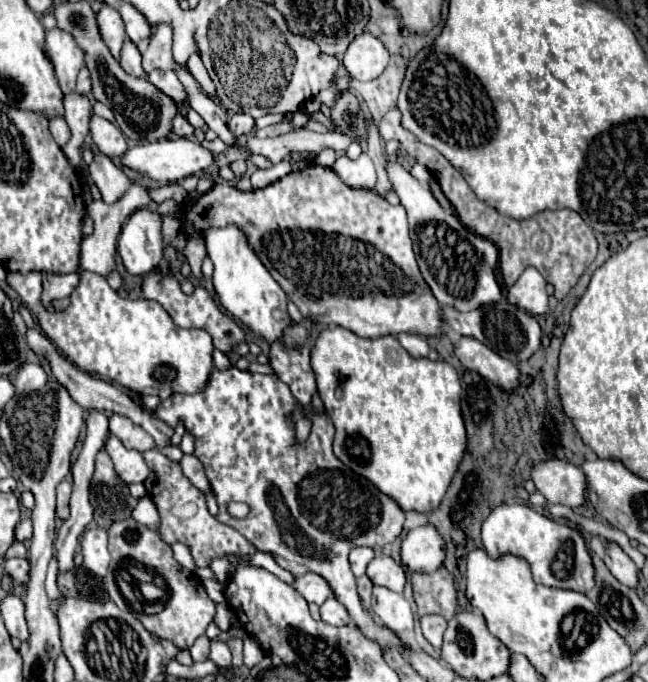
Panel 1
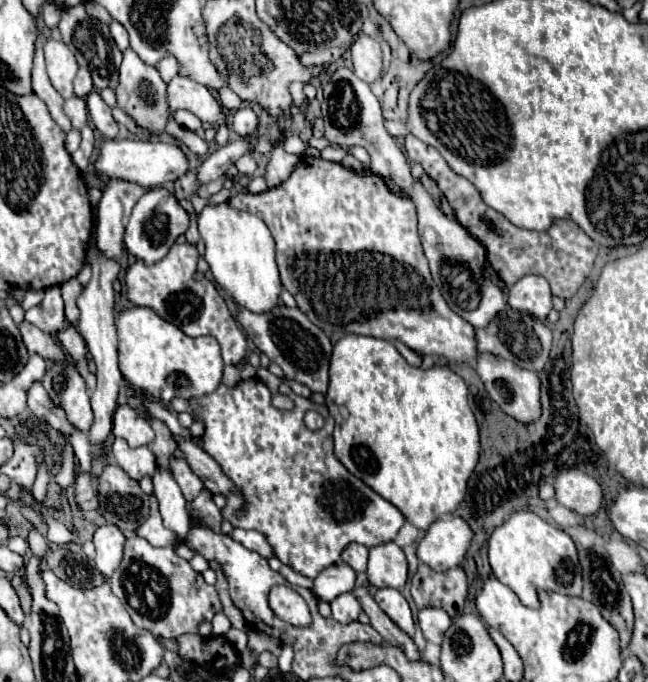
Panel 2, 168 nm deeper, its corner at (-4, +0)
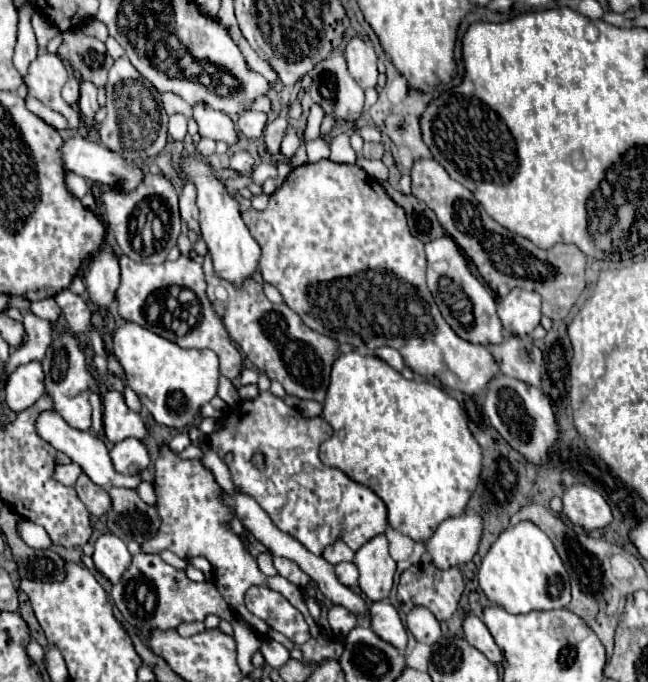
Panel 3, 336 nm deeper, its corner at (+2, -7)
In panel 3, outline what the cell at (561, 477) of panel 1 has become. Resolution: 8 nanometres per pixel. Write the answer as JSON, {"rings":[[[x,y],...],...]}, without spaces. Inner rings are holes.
{"rings":[[[573,484],[571,488],[565,490],[561,500],[563,500],[563,512],[567,514],[567,518],[575,526],[581,526],[583,530],[603,528],[613,518],[605,498],[597,490],[585,484]]]}

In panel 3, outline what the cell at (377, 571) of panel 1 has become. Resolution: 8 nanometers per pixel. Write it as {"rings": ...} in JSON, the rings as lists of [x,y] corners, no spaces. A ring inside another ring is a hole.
{"rings":[[[375,536],[369,544],[361,546],[355,554],[355,566],[359,568],[359,586],[363,594],[375,602],[389,598],[395,576],[395,560],[389,556],[387,538]]]}

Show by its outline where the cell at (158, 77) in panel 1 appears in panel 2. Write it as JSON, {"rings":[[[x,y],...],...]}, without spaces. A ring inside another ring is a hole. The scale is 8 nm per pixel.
{"rings":[[[173,77],[173,81],[167,87],[167,93],[171,111],[187,109],[205,123],[227,125],[227,115],[221,103],[213,97],[213,93],[207,87],[185,77]]]}

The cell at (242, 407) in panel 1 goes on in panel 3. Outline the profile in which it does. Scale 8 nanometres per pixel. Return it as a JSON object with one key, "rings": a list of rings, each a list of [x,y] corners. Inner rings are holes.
{"rings":[[[267,390],[231,408],[221,420],[219,430],[207,436],[209,446],[217,448],[221,460],[233,454],[227,466],[237,490],[255,498],[279,530],[297,538],[317,556],[337,540],[343,540],[357,552],[365,542],[389,528],[387,508],[373,490],[349,480],[337,468],[327,468],[319,460],[319,446],[331,432],[321,416],[303,418],[299,410],[287,406]],[[255,454],[265,458],[263,468],[251,462]]]}

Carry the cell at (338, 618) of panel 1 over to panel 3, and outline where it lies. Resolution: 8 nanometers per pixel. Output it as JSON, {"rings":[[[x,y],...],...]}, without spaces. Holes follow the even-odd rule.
{"rings":[[[331,606],[329,608],[329,624],[337,636],[347,636],[357,626],[357,618],[347,608]]]}

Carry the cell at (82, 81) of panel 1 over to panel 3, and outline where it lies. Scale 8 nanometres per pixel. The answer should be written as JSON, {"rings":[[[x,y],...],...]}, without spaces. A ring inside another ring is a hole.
{"rings":[[[71,76],[71,78],[67,80],[67,84],[63,86],[63,98],[65,98],[65,102],[71,104],[71,106],[77,104],[77,100],[79,100],[79,80],[77,80],[75,76]]]}

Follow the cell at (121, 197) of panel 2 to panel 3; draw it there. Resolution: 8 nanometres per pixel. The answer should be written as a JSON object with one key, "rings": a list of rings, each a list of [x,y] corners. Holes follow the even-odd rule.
{"rings":[[[111,244],[101,248],[89,266],[89,274],[85,276],[85,286],[89,292],[89,300],[97,308],[105,308],[115,298],[115,290],[119,284],[119,260]]]}

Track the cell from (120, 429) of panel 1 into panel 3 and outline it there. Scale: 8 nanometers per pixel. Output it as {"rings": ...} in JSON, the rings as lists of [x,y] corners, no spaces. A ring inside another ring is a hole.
{"rings":[[[109,390],[103,396],[103,430],[111,442],[121,442],[125,438],[143,440],[147,434],[141,416],[131,412],[115,390]]]}

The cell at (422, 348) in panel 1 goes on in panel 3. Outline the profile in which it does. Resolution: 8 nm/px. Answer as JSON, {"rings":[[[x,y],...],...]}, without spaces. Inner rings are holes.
{"rings":[[[381,346],[375,350],[375,356],[379,356],[381,360],[385,360],[391,368],[395,368],[397,372],[401,372],[405,366],[403,366],[403,358],[401,354],[395,350],[395,348],[389,348],[389,346]]]}

